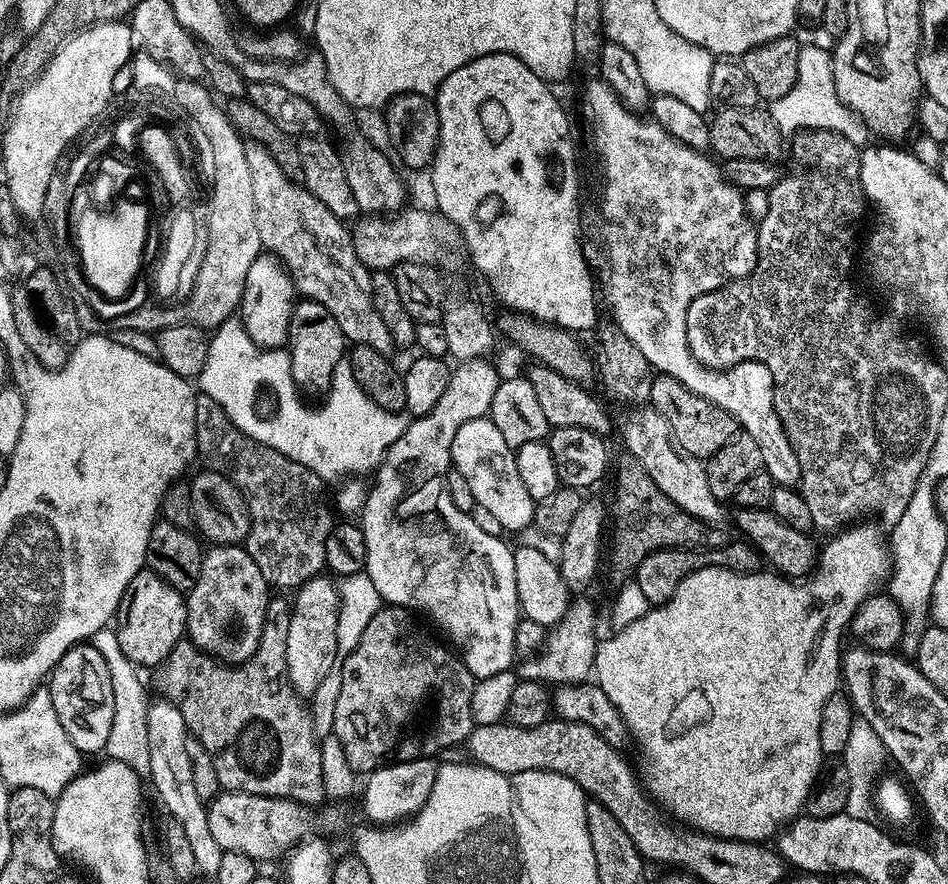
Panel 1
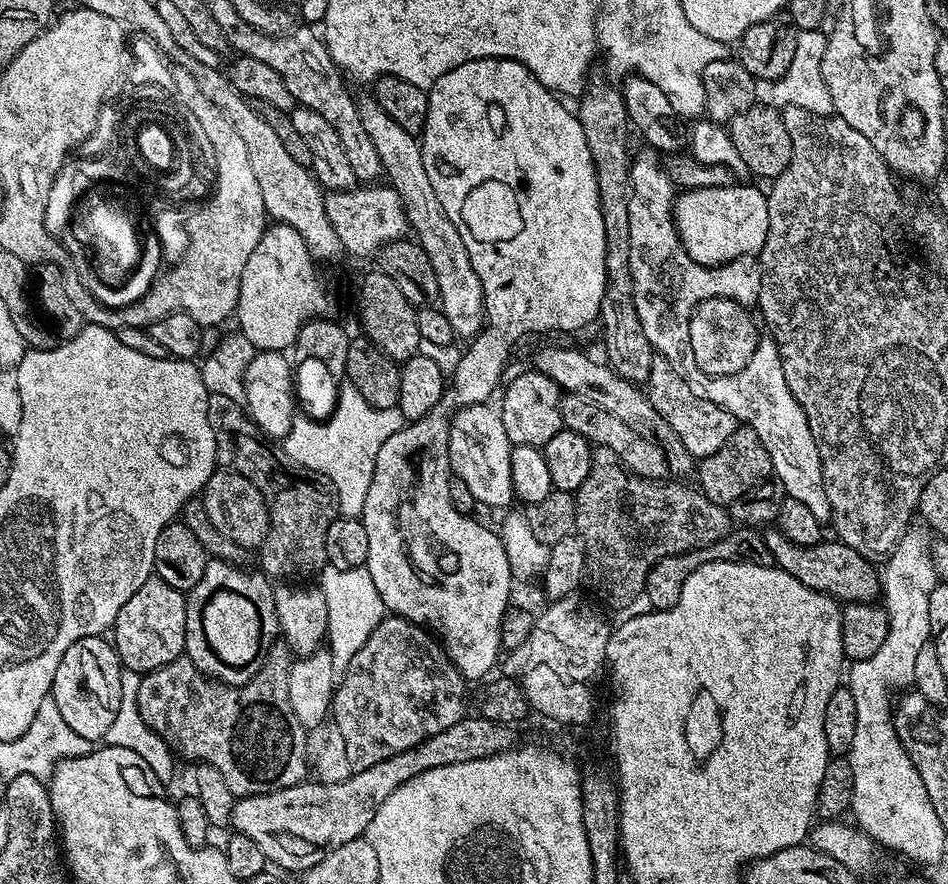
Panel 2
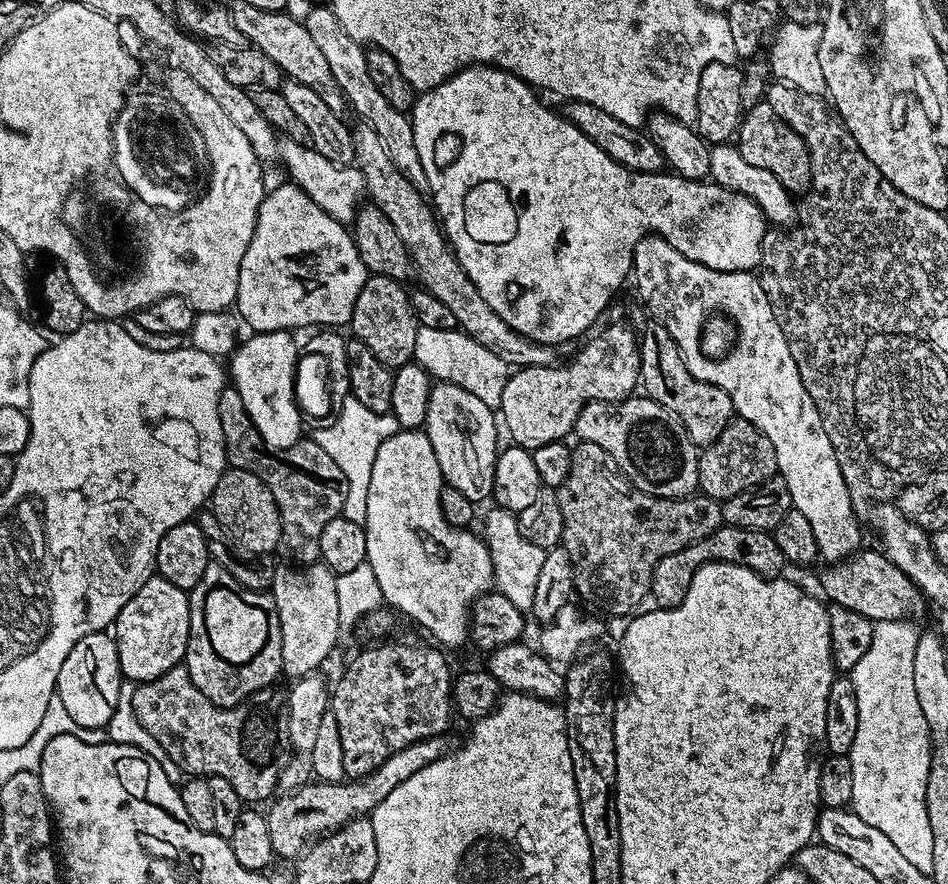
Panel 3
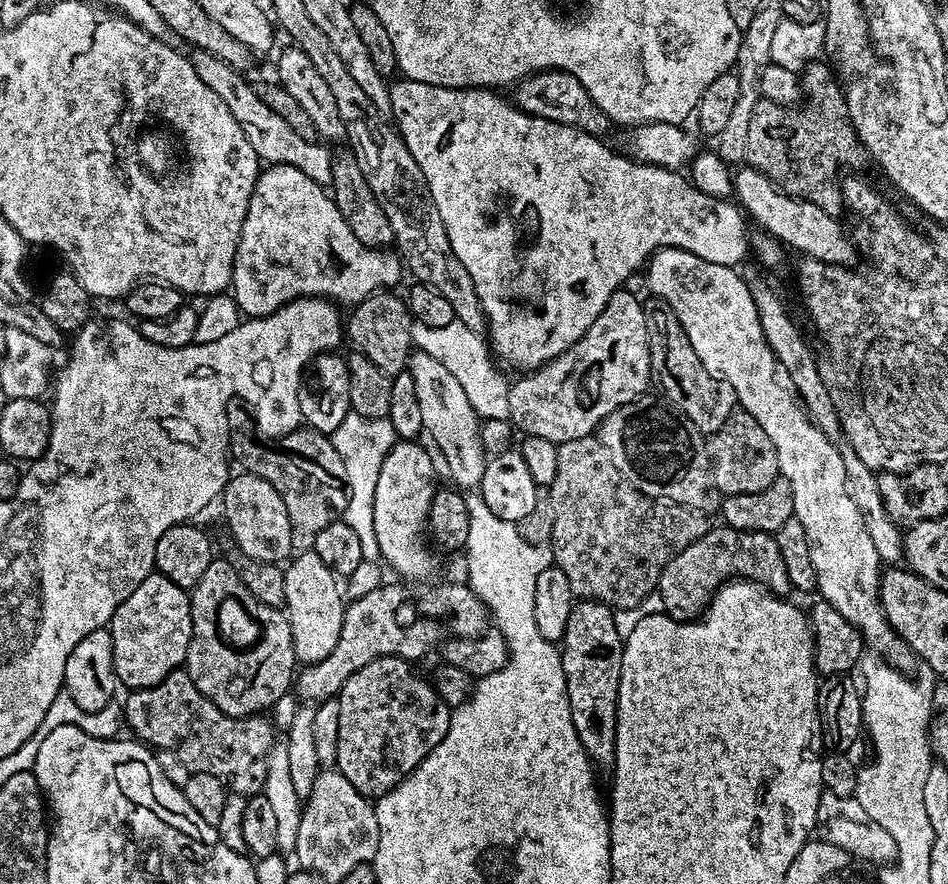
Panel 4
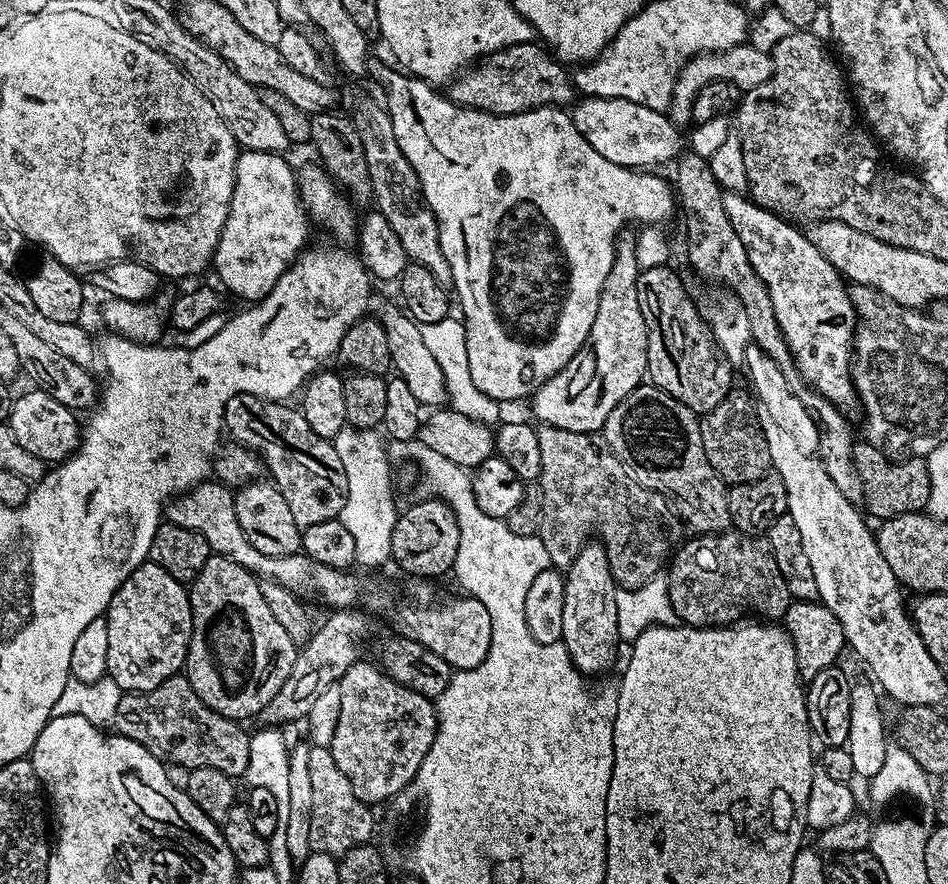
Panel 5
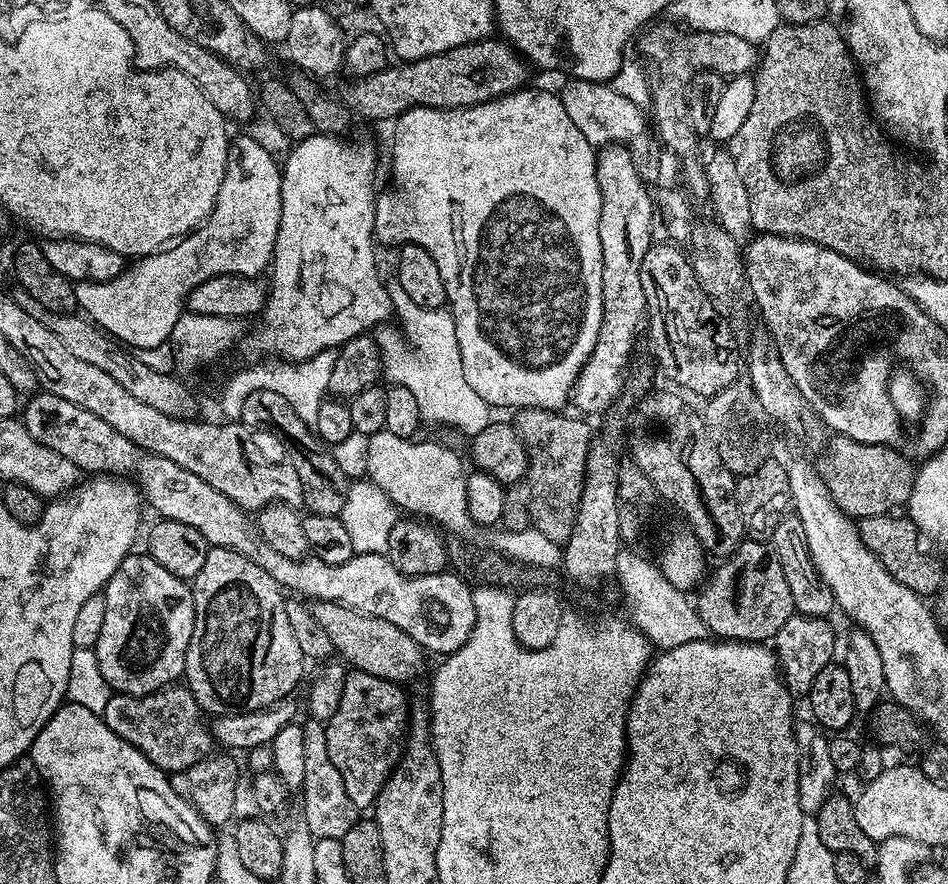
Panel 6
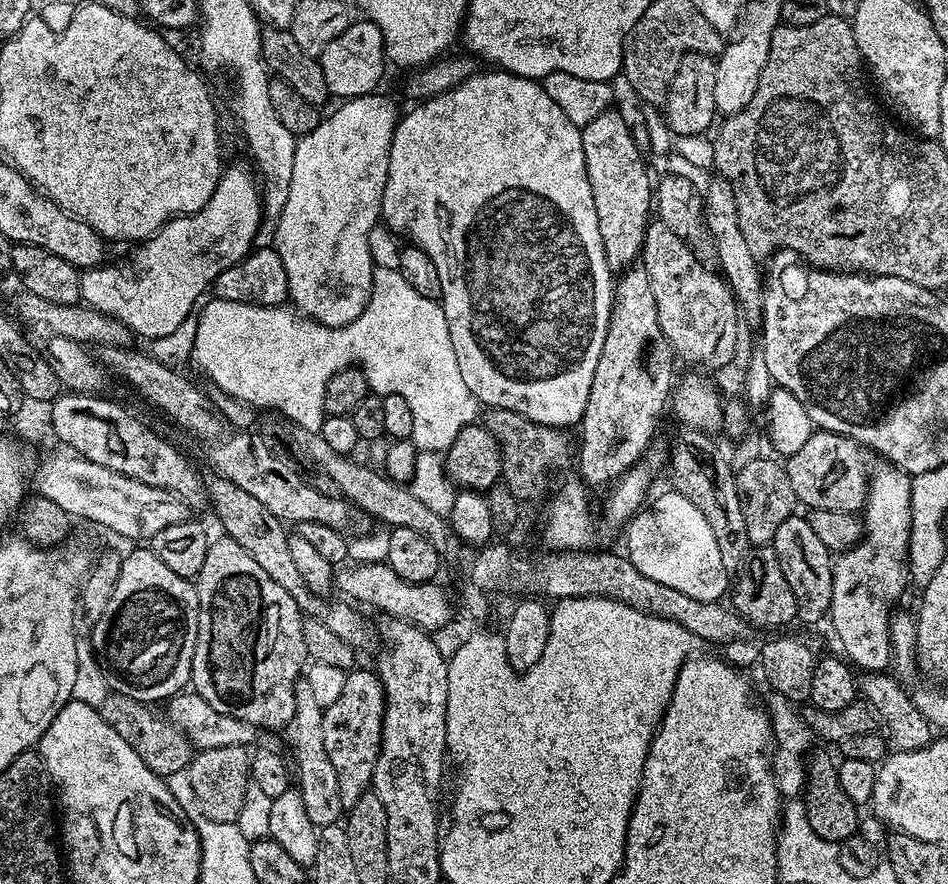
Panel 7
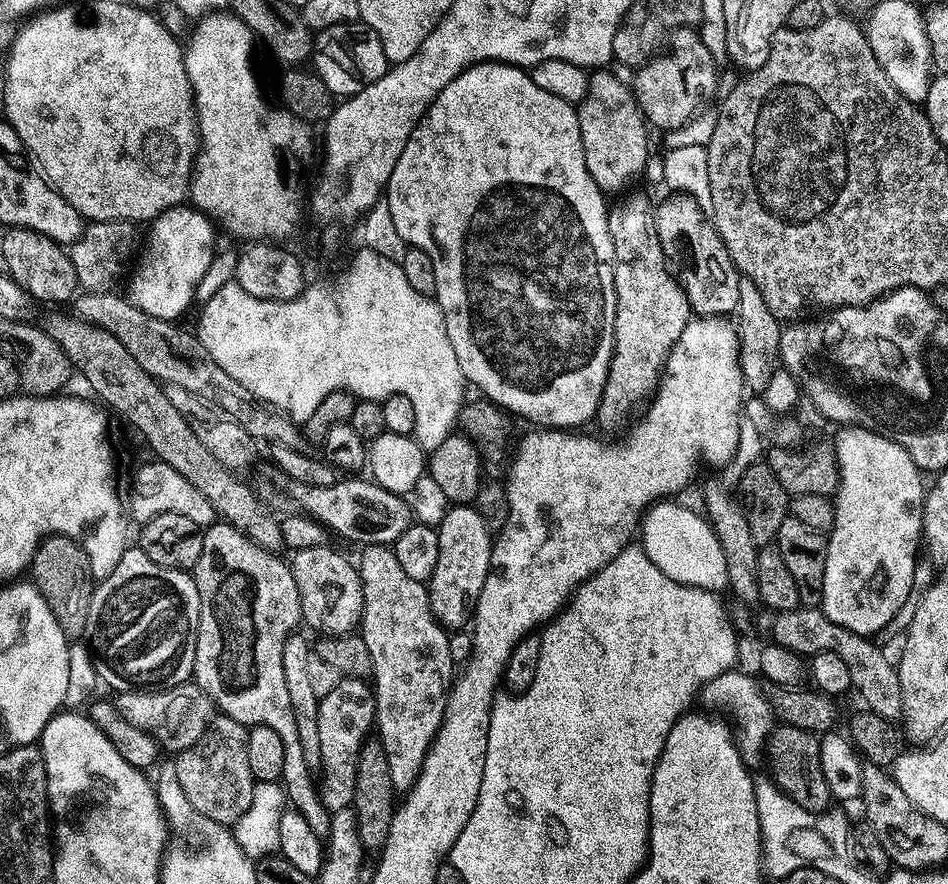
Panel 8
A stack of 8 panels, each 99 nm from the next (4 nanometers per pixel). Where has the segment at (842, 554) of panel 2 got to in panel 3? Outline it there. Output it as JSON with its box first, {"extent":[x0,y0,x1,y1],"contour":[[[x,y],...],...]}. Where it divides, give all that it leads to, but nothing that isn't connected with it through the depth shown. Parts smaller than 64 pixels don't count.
{"extent":[819,551,926,622],"contour":[[[857,551],[855,556],[849,556],[846,560],[829,563],[825,567],[828,569],[820,576],[819,591],[832,604],[846,606],[846,610],[854,610],[873,622],[916,618],[926,605],[926,597],[919,586],[902,574],[902,570],[898,570],[898,566],[894,566],[883,551],[864,551]]]}

